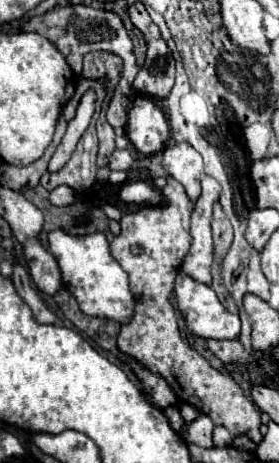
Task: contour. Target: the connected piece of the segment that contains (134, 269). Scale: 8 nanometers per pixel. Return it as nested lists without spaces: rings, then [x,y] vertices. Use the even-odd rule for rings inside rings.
[[[167,177],[167,185],[177,185],[177,191],[167,189],[167,203],[157,207],[143,207],[137,213],[123,215],[123,219],[119,221],[121,233],[111,241],[111,255],[127,271],[131,279],[131,291],[141,297],[135,305],[133,319],[127,325],[121,325],[117,345],[123,353],[135,357],[153,373],[165,377],[181,401],[187,401],[197,411],[209,415],[215,425],[227,427],[231,435],[247,435],[259,445],[263,441],[263,435],[259,433],[261,419],[253,401],[245,397],[243,389],[231,377],[225,377],[223,373],[213,369],[205,357],[201,357],[191,348],[182,339],[177,327],[175,309],[169,299],[173,293],[177,269],[191,247],[189,217],[193,211],[193,203],[189,201],[179,181]],[[133,245],[141,247],[139,255],[131,253]]]

